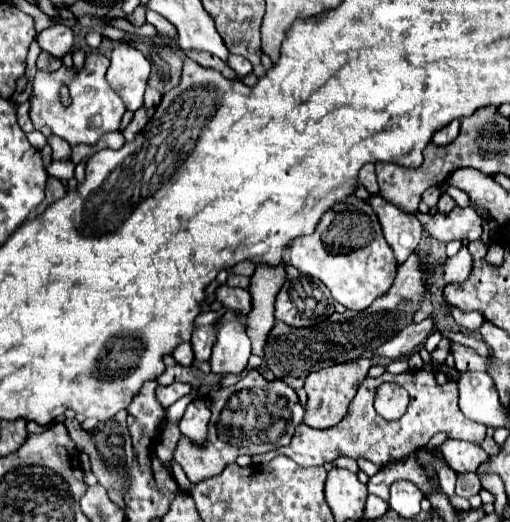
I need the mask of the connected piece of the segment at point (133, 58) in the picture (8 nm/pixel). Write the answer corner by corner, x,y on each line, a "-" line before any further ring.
118,44
112,52
106,80
110,88
124,100
128,110
144,104
144,90
150,78
150,62
142,52
128,44

